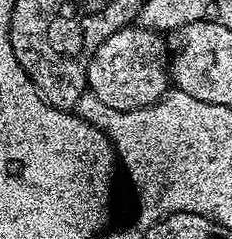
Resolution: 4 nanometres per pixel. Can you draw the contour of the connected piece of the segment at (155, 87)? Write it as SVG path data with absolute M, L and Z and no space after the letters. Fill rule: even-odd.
M141 25L122 27L92 57L86 74L86 85L89 91L104 105L123 113L129 113L139 107L145 109L158 102L168 91L172 75L168 70L166 43L159 32Z

